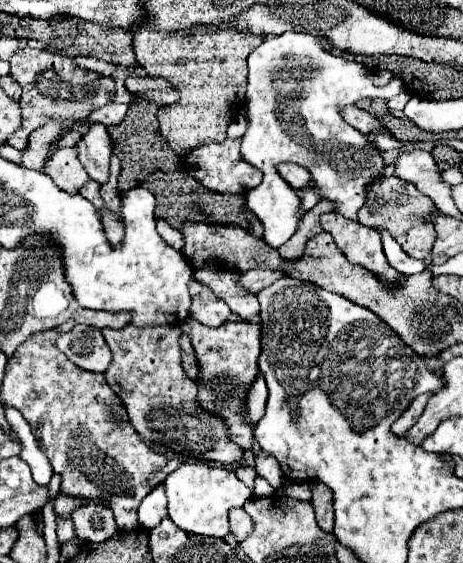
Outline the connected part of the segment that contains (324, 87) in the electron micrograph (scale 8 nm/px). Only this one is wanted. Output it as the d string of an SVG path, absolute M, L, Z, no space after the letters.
M284 32L280 36L268 36L248 56L248 128L242 136L240 156L264 174L260 186L250 190L246 198L248 208L263 226L264 242L272 248L288 242L300 222L300 198L278 176L278 164L292 162L304 166L312 176L312 186L318 196L334 202L336 211L354 222L358 222L366 188L384 176L380 150L370 142L368 134L344 122L338 106L354 104L362 98L390 100L404 92L404 84L394 78L384 88L378 88L366 66L332 56L322 44L324 38L312 34Z

